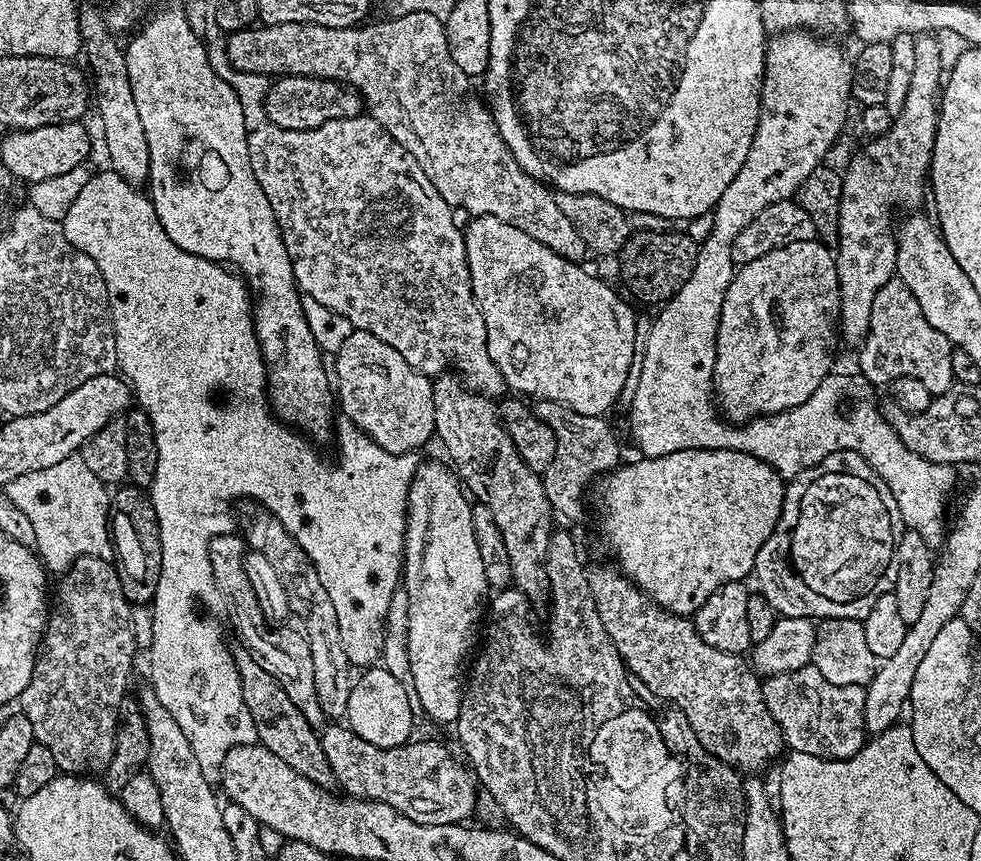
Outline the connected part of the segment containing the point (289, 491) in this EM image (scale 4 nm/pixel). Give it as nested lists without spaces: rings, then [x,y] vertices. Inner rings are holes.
[[[97,171],[90,178],[90,182],[87,182],[86,186],[79,191],[78,198],[75,198],[70,210],[66,211],[62,223],[68,241],[78,250],[90,254],[90,258],[94,258],[98,270],[102,270],[102,278],[106,282],[106,290],[108,291],[108,310],[112,313],[118,372],[123,379],[131,384],[135,403],[147,412],[148,420],[152,424],[152,433],[156,436],[156,445],[158,446],[158,470],[154,474],[150,495],[152,498],[151,511],[154,513],[156,527],[162,538],[162,566],[158,574],[156,593],[150,605],[150,611],[152,611],[152,645],[148,648],[148,664],[152,667],[150,687],[155,690],[156,697],[162,702],[162,706],[166,706],[166,710],[170,710],[174,722],[178,722],[178,726],[182,726],[182,734],[186,734],[186,742],[190,742],[190,750],[194,750],[194,758],[198,758],[198,766],[202,766],[205,774],[216,774],[219,773],[220,767],[224,765],[224,759],[228,751],[235,748],[238,743],[236,715],[241,715],[244,712],[240,671],[236,669],[236,663],[232,657],[232,648],[229,645],[224,645],[224,632],[220,629],[219,622],[200,613],[200,596],[206,595],[207,592],[211,593],[214,588],[208,547],[215,536],[226,534],[233,531],[234,528],[232,512],[228,509],[228,503],[231,500],[240,500],[243,496],[249,496],[250,499],[257,500],[261,504],[259,506],[261,509],[267,510],[273,516],[278,517],[286,526],[288,533],[296,537],[297,546],[304,549],[304,554],[314,566],[318,578],[321,579],[322,586],[330,594],[330,601],[334,602],[334,609],[338,614],[338,626],[341,628],[342,642],[351,663],[356,666],[358,664],[368,666],[380,655],[382,642],[384,641],[386,610],[390,610],[390,598],[402,584],[404,535],[406,534],[406,522],[408,521],[408,491],[418,467],[418,460],[415,460],[417,457],[410,452],[394,454],[390,450],[382,450],[382,446],[378,446],[378,442],[371,440],[358,426],[354,426],[349,420],[341,419],[334,432],[334,440],[340,443],[340,461],[337,464],[327,464],[316,453],[317,445],[309,437],[285,424],[283,420],[276,419],[268,398],[268,371],[264,368],[264,356],[260,353],[260,343],[256,337],[254,300],[250,295],[249,285],[235,271],[225,267],[223,263],[195,256],[178,247],[170,238],[170,234],[166,234],[166,230],[162,230],[160,219],[156,217],[151,199],[145,193],[143,196],[139,187],[126,182],[117,172],[103,171]]]

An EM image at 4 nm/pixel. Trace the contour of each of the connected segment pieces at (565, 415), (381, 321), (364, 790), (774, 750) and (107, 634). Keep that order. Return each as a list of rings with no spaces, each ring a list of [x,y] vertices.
[[[537,400],[534,407],[538,418],[554,430],[554,438],[558,442],[558,450],[554,450],[554,462],[546,466],[542,473],[546,498],[550,502],[553,513],[569,516],[576,520],[584,512],[584,491],[600,477],[613,471],[621,463],[620,446],[612,428],[604,416],[583,416],[570,410],[565,404]]]
[[[367,114],[328,121],[310,130],[282,130],[266,122],[261,128],[249,131],[248,149],[254,178],[258,178],[258,186],[262,186],[262,194],[266,194],[266,202],[270,202],[270,210],[274,210],[274,218],[280,231],[284,233],[284,245],[292,260],[296,287],[303,295],[315,298],[322,302],[322,306],[330,306],[330,310],[350,318],[355,331],[369,332],[374,334],[374,338],[382,338],[386,346],[394,346],[394,350],[398,350],[398,354],[402,354],[402,358],[406,358],[406,362],[410,362],[414,370],[418,370],[426,377],[435,378],[451,370],[459,374],[473,392],[479,392],[480,395],[489,398],[500,398],[505,395],[506,385],[502,378],[502,370],[498,370],[494,358],[490,358],[490,350],[486,350],[486,322],[482,322],[482,310],[474,298],[470,282],[464,229],[459,223],[456,225],[457,213],[442,198],[442,194],[434,190],[434,182],[430,182],[422,166],[414,162],[414,154],[406,151],[377,120]]]
[[[340,722],[329,723],[323,731],[319,738],[326,762],[330,762],[335,783],[341,784],[347,795],[381,800],[419,824],[459,824],[475,810],[478,784],[473,773],[463,763],[451,760],[438,741],[416,738],[402,746],[382,748]]]
[[[596,564],[592,568],[591,565],[587,569],[588,585],[590,594],[594,594],[594,606],[598,606],[598,618],[602,618],[602,626],[606,626],[606,634],[610,634],[610,642],[614,642],[614,650],[618,650],[625,668],[637,681],[640,679],[658,699],[669,700],[680,707],[681,714],[688,719],[688,724],[696,735],[693,736],[695,743],[701,744],[706,751],[729,764],[731,768],[749,768],[752,771],[749,773],[759,773],[756,772],[759,768],[766,767],[786,748],[778,722],[763,701],[761,677],[753,671],[743,655],[723,652],[702,642],[695,623],[689,617],[679,616],[658,606],[619,567],[611,567]]]
[[[80,556],[59,580],[60,585],[54,588],[48,624],[42,633],[42,651],[35,657],[30,682],[18,698],[19,711],[30,718],[36,743],[54,754],[54,762],[61,773],[100,774],[114,754],[120,704],[126,698],[124,691],[132,672],[132,659],[136,656],[136,632],[132,629],[134,608],[128,603],[126,594],[122,594],[120,573],[112,560]]]

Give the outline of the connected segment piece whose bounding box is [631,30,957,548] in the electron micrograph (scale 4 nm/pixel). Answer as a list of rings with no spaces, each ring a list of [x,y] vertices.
[[[780,30],[776,36],[767,41],[764,50],[764,81],[760,91],[760,117],[754,130],[754,142],[750,142],[750,150],[746,153],[746,162],[742,162],[742,170],[734,174],[734,182],[726,186],[722,198],[718,198],[715,208],[710,213],[712,229],[705,240],[698,245],[694,270],[690,278],[675,292],[659,309],[656,321],[648,328],[648,337],[642,340],[642,355],[638,360],[638,371],[634,376],[632,392],[632,440],[640,447],[639,455],[661,456],[675,454],[678,450],[694,450],[709,448],[722,450],[733,448],[736,452],[745,452],[771,466],[778,475],[785,478],[797,476],[815,464],[821,464],[830,454],[850,449],[860,452],[870,467],[889,486],[894,500],[898,503],[905,527],[922,535],[923,540],[931,548],[939,547],[946,536],[946,527],[942,516],[946,500],[954,488],[957,472],[949,464],[932,463],[921,455],[914,454],[896,435],[893,428],[883,418],[879,407],[868,402],[860,403],[856,410],[846,416],[842,404],[846,398],[860,393],[866,388],[866,381],[859,374],[829,374],[802,402],[802,406],[794,406],[785,412],[773,416],[757,416],[755,420],[743,425],[733,426],[722,423],[722,417],[716,407],[712,391],[712,375],[716,361],[716,339],[718,338],[718,322],[722,314],[722,302],[726,298],[726,290],[736,275],[738,265],[732,261],[734,238],[766,210],[779,200],[791,200],[796,191],[810,178],[814,169],[821,167],[828,156],[828,151],[836,144],[844,123],[848,120],[848,104],[852,100],[852,64],[844,57],[844,52],[832,41],[812,30]]]

